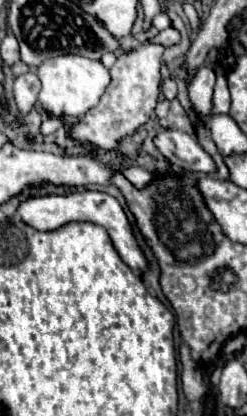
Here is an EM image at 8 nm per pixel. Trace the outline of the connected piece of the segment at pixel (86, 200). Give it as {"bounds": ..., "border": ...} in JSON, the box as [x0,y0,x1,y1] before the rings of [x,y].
{"bounds":[19,190,149,272],"border":[[[83,190],[83,192],[73,192],[69,196],[41,196],[41,198],[29,198],[27,202],[23,202],[19,206],[19,214],[23,218],[25,224],[33,226],[35,230],[57,230],[69,222],[91,222],[91,224],[99,224],[103,226],[113,244],[115,244],[115,250],[121,254],[123,262],[129,264],[129,268],[133,272],[147,272],[149,270],[149,262],[143,254],[143,250],[139,248],[137,244],[137,238],[133,236],[133,230],[131,230],[131,224],[129,224],[129,218],[125,216],[121,204],[105,194],[105,192],[97,192],[97,190]]]}

